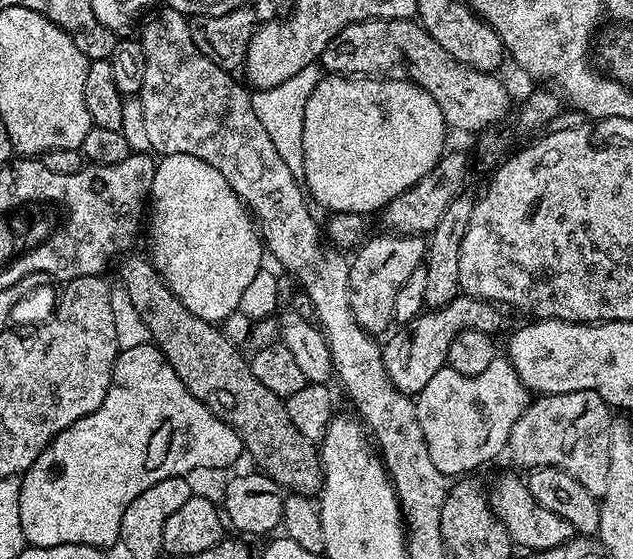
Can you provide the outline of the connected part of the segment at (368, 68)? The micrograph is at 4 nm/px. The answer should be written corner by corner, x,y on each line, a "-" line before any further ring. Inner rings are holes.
370,19
369,21
355,21
350,23
324,49
324,54
319,59
319,64
332,75
388,75
399,67
404,61
408,68
407,76
421,85
426,92
438,103
438,107
444,116
445,126
461,129
464,133
479,134
489,127
496,127
500,120
508,113
508,89
500,85
499,76
483,73
477,69
471,69
468,65
458,63
434,39
420,26
419,20
409,19

